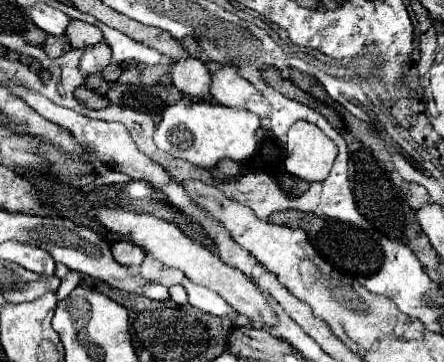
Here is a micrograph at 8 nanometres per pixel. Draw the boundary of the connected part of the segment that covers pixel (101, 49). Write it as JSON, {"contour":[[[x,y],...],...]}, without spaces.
{"contour":[[[98,42],[98,44],[94,44],[94,46],[84,48],[82,58],[80,58],[80,64],[78,64],[80,72],[82,72],[84,76],[102,72],[102,68],[110,64],[110,54],[112,54],[112,52],[110,52],[110,46],[108,46],[106,42]]]}

